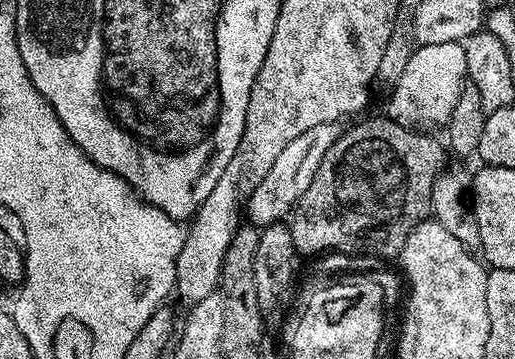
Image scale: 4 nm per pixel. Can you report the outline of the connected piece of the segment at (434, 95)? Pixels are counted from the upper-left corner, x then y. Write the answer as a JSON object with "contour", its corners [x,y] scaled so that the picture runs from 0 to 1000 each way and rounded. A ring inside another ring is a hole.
{"contour":[[[895,120],[814,125],[800,148],[788,189],[769,237],[759,248],[751,320],[773,337],[784,357],[802,362],[839,362],[843,351],[868,348],[882,295],[887,292],[895,253],[905,242],[909,198],[905,195],[903,139]]]}

